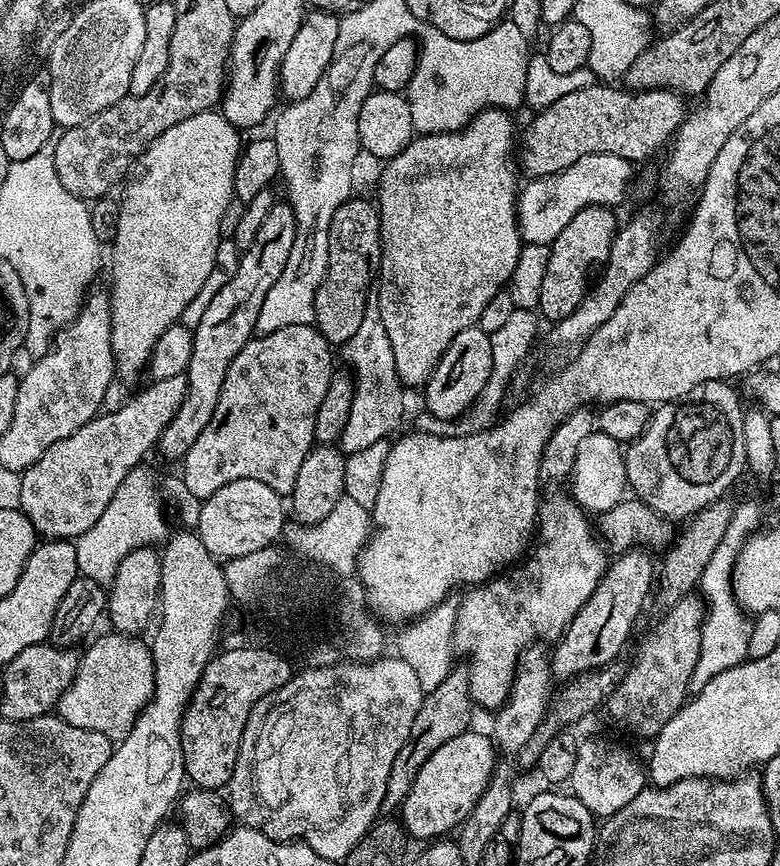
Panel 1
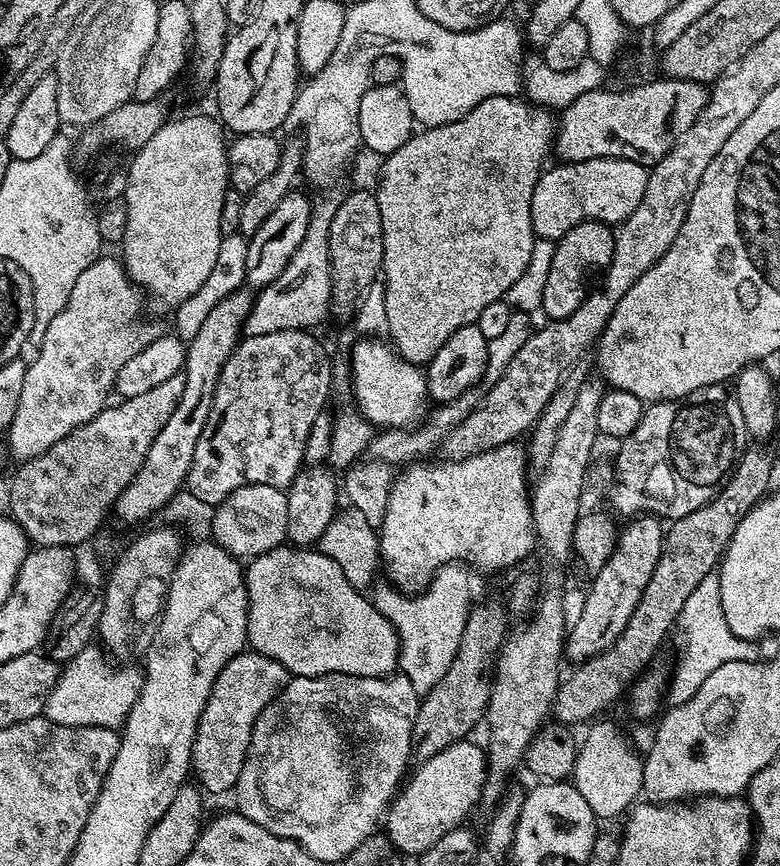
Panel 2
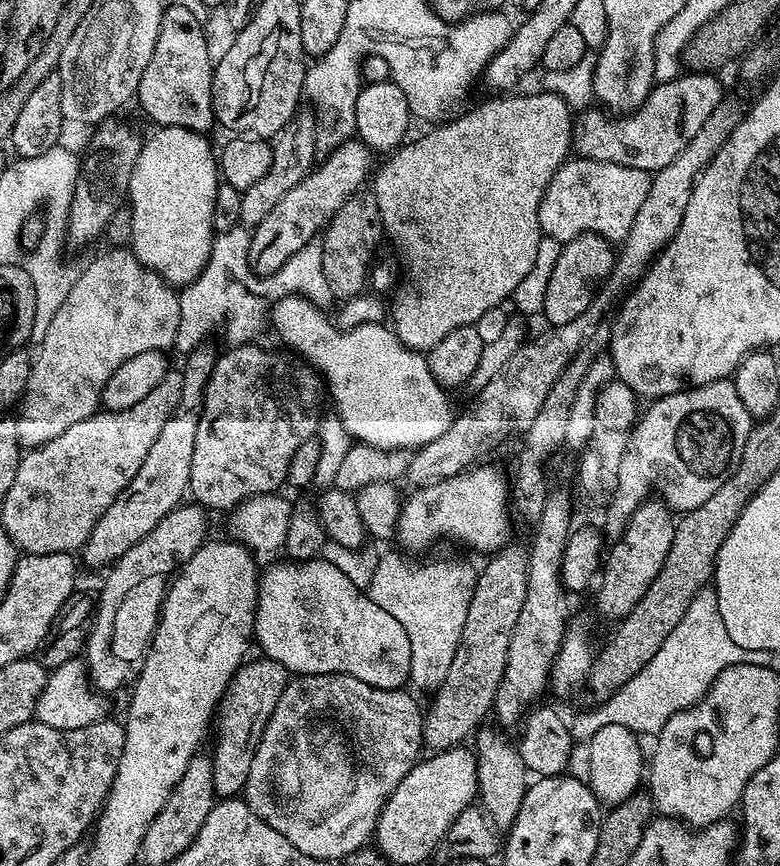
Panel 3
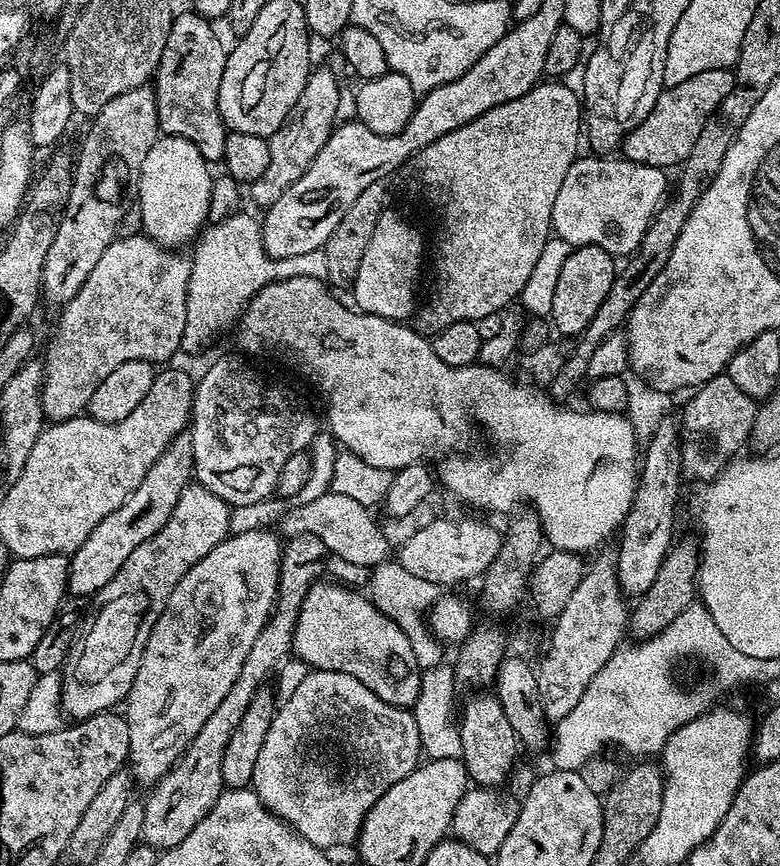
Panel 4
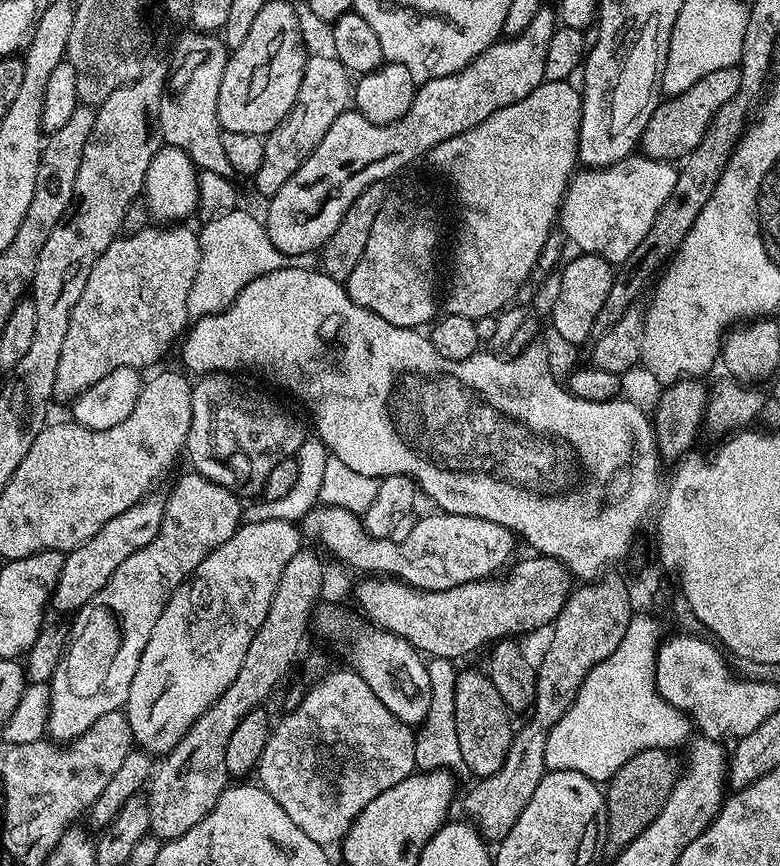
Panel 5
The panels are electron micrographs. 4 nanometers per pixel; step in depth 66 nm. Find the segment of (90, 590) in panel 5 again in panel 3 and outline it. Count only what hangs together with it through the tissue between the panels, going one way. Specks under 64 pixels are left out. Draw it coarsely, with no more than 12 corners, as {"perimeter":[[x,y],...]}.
{"perimeter":[[187,353],[182,398],[82,555],[116,563],[188,492],[217,353]]}

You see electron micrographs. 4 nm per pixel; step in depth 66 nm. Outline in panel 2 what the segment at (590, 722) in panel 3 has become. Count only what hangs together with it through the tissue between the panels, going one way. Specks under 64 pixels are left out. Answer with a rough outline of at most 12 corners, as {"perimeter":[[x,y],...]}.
{"perimeter":[[720,577],[698,582],[680,611],[680,661],[667,685],[681,704],[722,666],[757,659],[722,614]]}

